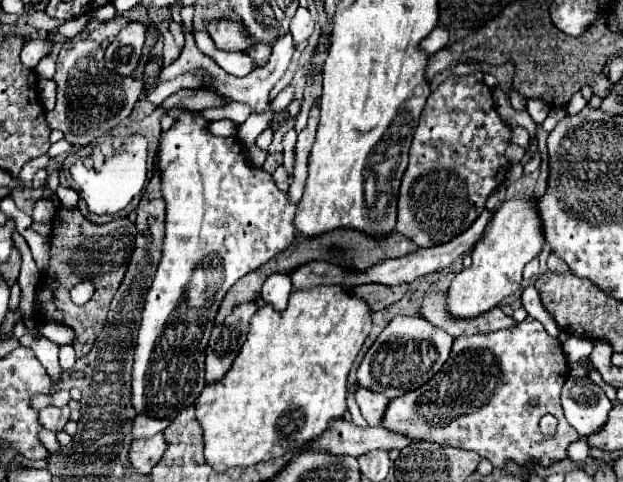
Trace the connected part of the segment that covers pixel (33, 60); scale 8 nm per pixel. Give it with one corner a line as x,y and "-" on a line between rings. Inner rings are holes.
30,40
24,44
22,52
20,52
20,60
22,64
26,64
28,68
34,68
50,50
52,50
54,42
44,42
44,40

